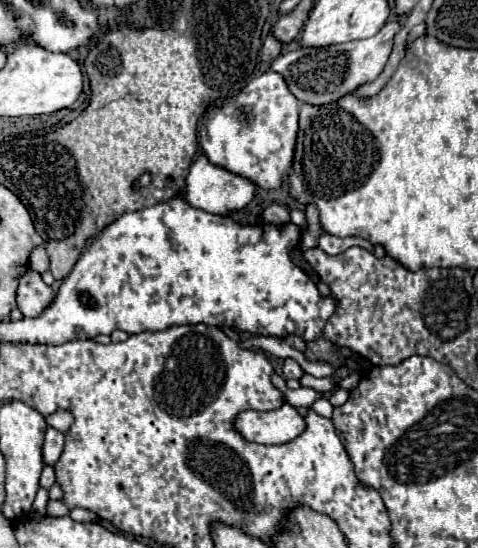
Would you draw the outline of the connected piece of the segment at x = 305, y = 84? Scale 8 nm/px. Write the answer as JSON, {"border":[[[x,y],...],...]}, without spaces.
{"border":[[[390,20],[372,38],[352,40],[352,42],[324,46],[324,48],[296,48],[294,52],[290,50],[286,54],[280,54],[270,64],[270,68],[274,72],[282,74],[290,92],[298,100],[308,102],[308,104],[316,104],[316,106],[326,104],[326,102],[334,102],[340,96],[354,92],[358,86],[374,82],[380,76],[380,72],[384,70],[388,56],[392,52],[392,40],[398,30],[400,30],[400,22]]]}

